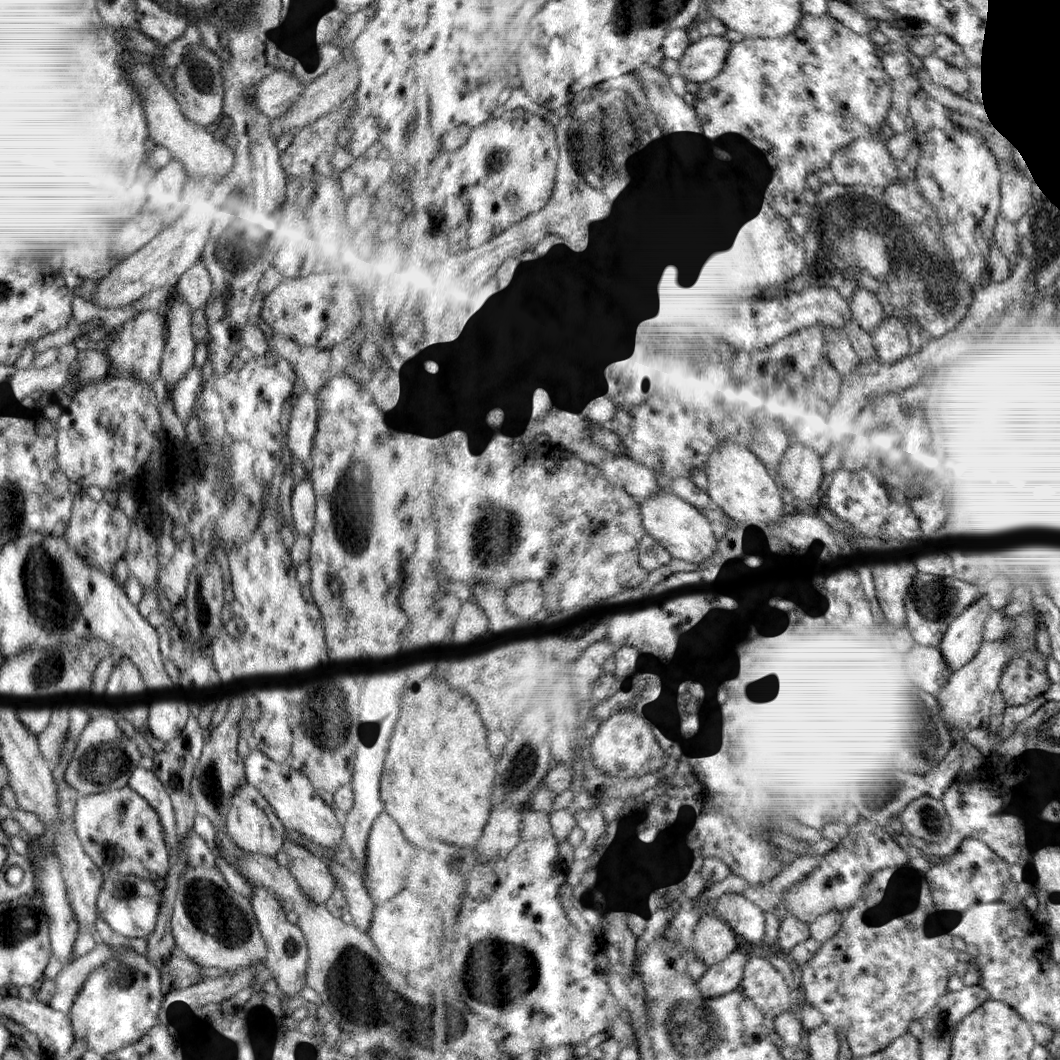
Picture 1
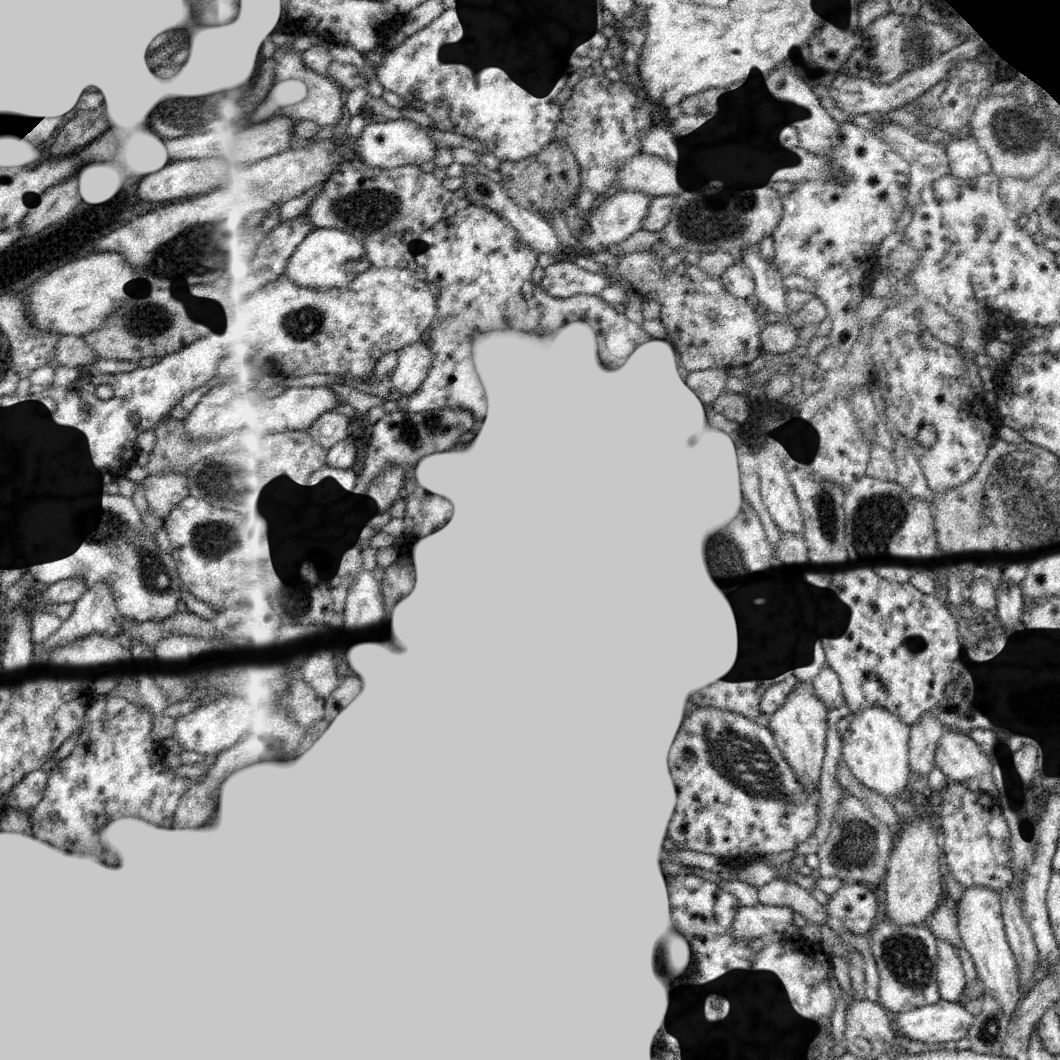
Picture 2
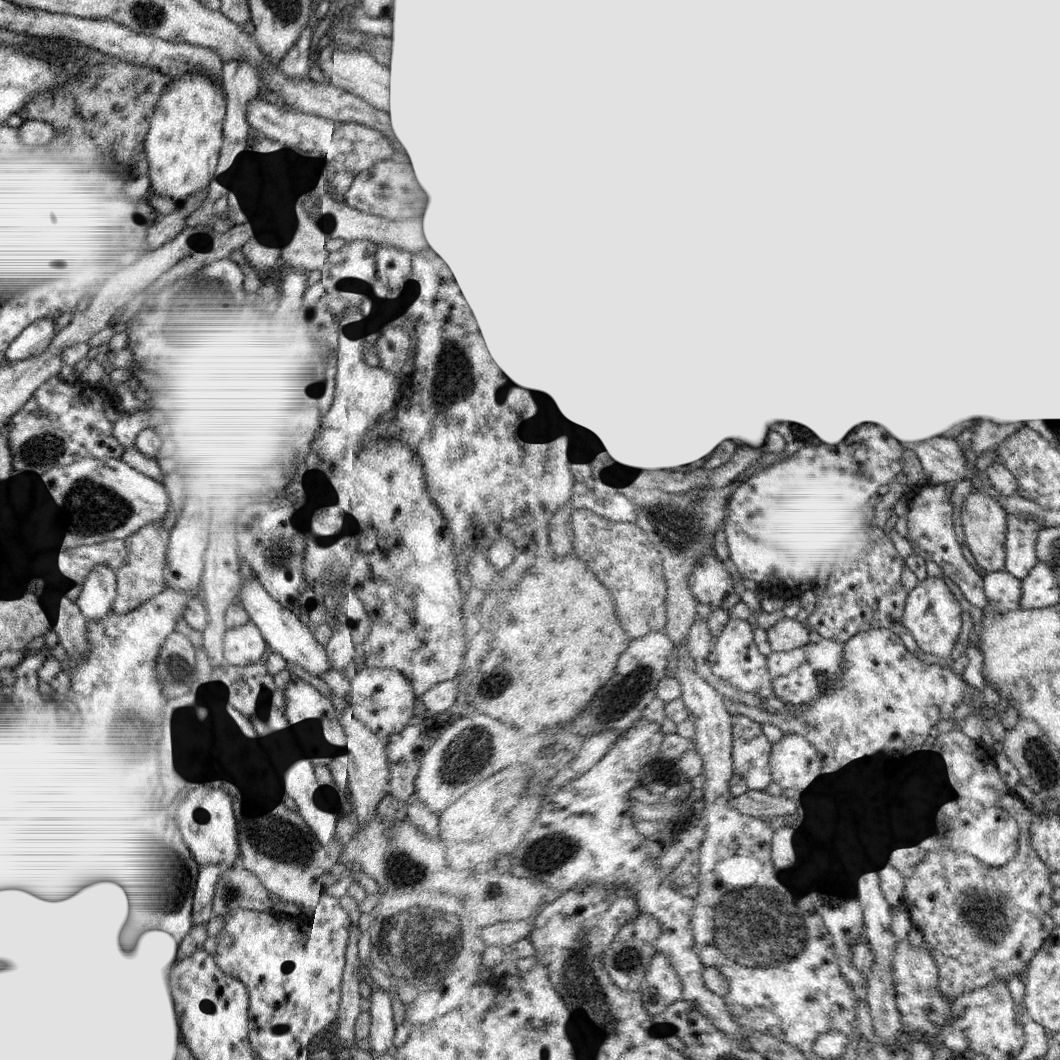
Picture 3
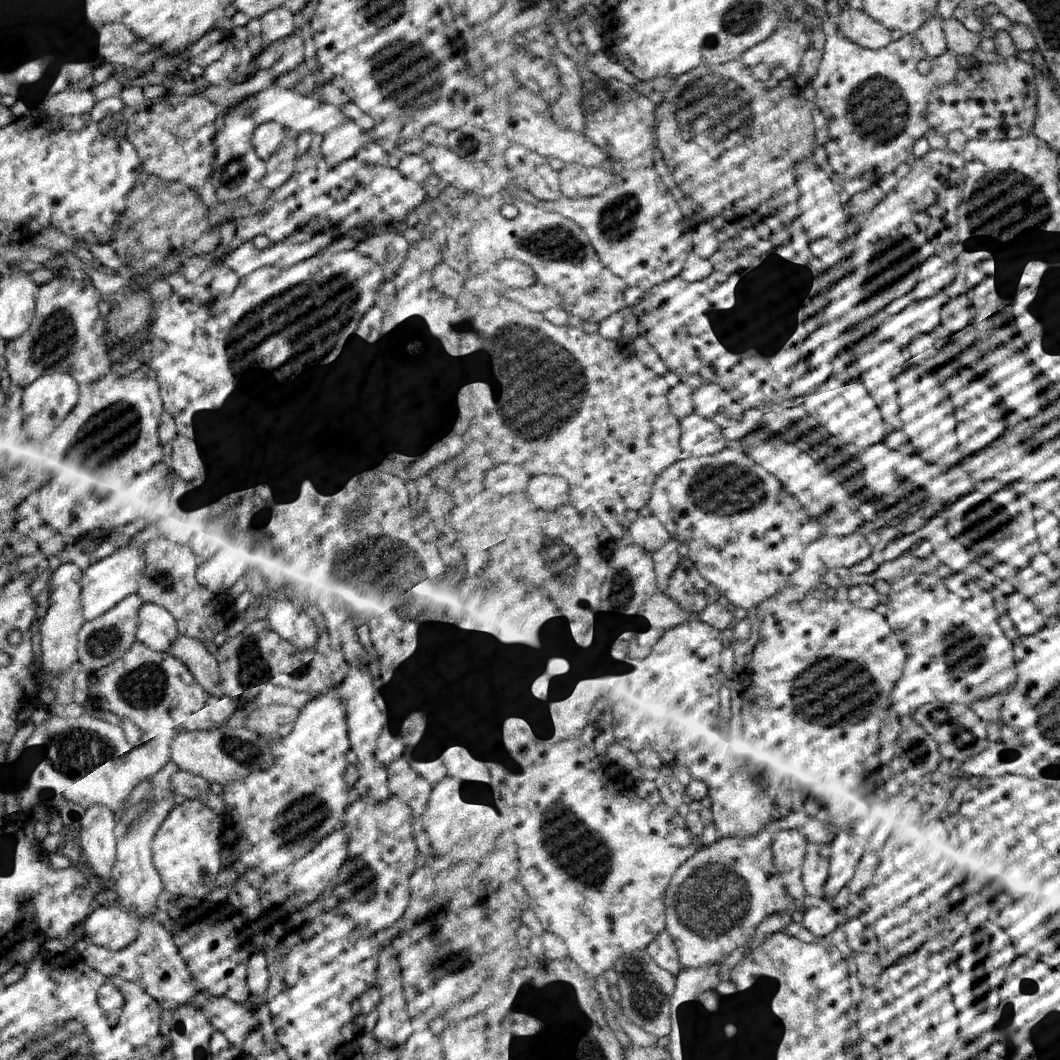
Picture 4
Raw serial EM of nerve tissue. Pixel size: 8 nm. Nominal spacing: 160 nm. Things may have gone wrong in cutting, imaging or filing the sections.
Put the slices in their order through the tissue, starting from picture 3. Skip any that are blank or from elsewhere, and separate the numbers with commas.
3, 1, 2, 4

